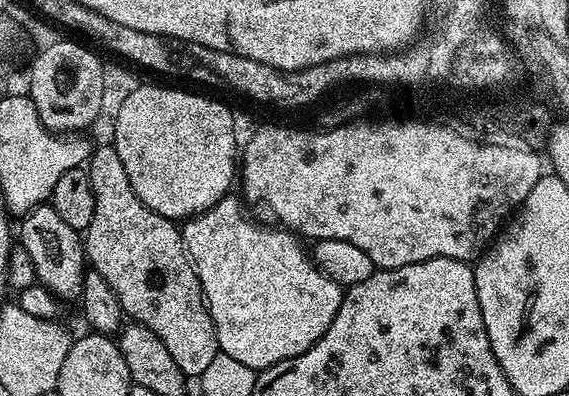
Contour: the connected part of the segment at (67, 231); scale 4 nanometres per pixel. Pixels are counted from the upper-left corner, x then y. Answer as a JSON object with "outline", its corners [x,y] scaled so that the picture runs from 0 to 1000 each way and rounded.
{"outline":[[[88,515],[62,520],[53,538],[40,543],[33,561],[32,611],[46,626],[46,636],[53,636],[53,657],[60,657],[65,715],[107,758],[139,755],[151,689],[151,644],[142,583],[123,576],[123,566],[104,551],[102,535],[95,535]]]}

